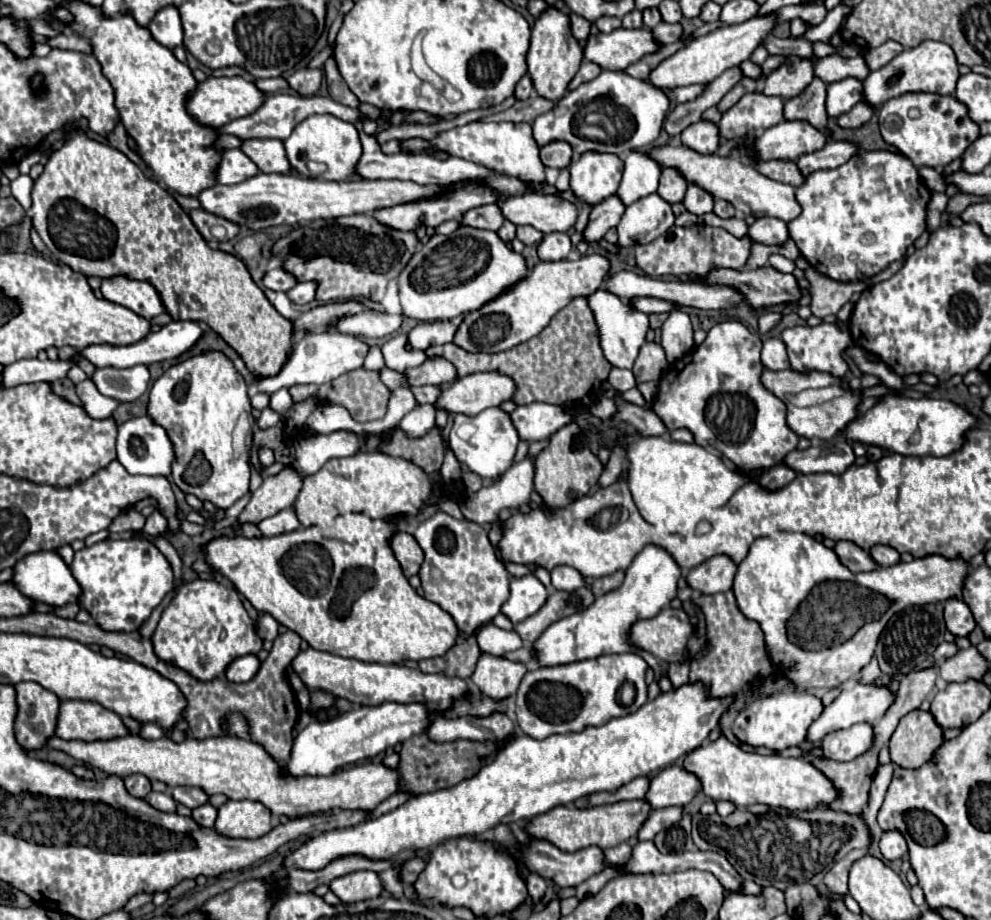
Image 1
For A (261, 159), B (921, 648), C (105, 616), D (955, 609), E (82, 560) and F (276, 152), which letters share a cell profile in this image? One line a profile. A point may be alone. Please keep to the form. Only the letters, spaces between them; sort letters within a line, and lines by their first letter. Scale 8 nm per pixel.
A F
B
C E
D

